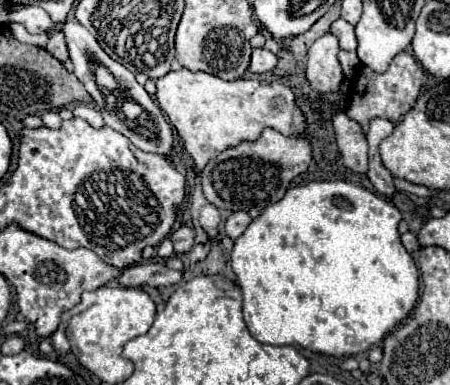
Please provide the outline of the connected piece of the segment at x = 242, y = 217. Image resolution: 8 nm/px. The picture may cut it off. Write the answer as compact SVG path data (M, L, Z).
M246 211L232 213L232 215L226 219L226 225L224 225L226 235L228 235L230 239L238 239L238 237L246 231L246 227L250 225L250 221L252 221L252 217L250 217Z

